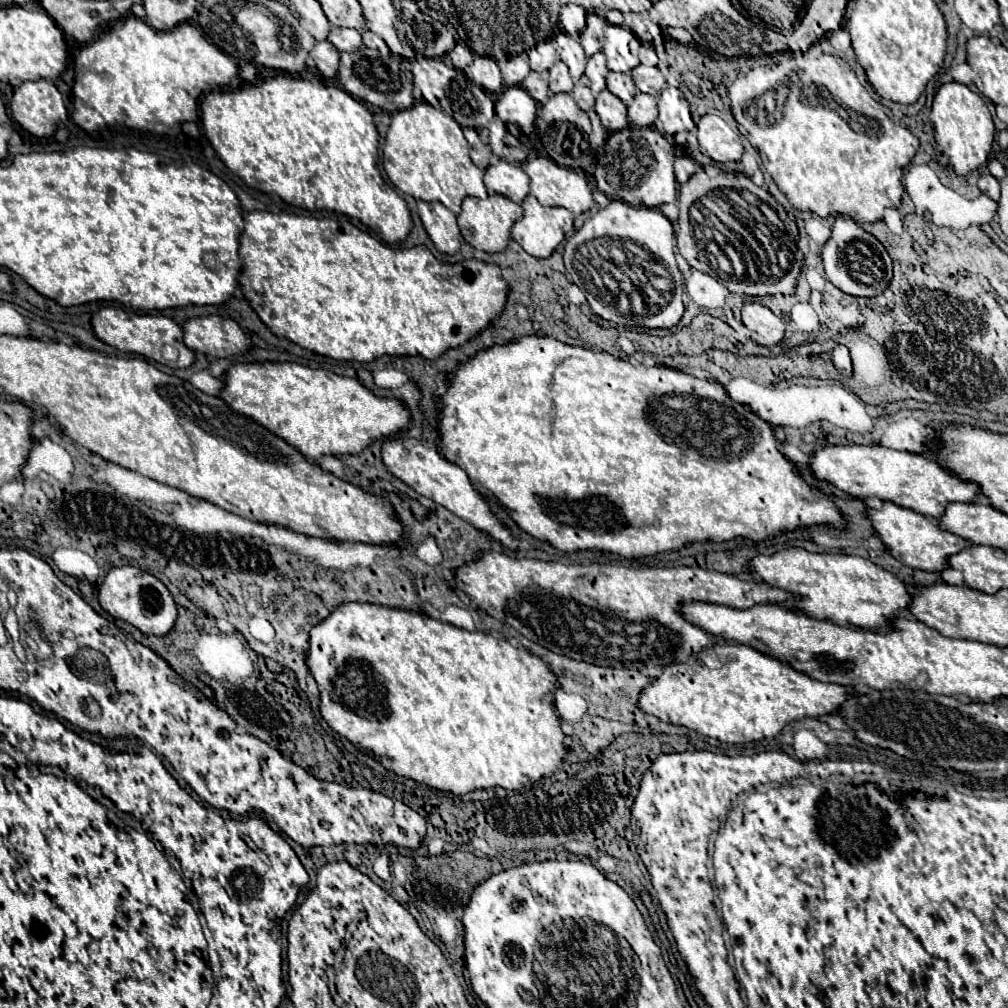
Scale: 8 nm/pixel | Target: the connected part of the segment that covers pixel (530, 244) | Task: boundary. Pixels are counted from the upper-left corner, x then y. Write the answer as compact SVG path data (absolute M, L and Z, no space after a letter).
M532 195L522 201L522 209L524 217L512 225L512 239L534 257L550 257L554 249L564 241L564 231L572 231L572 213L564 207L542 207Z

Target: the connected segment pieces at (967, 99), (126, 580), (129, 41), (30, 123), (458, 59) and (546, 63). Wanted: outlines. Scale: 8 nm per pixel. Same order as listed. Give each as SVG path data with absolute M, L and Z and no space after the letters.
M944 83L934 95L930 109L930 121L934 125L934 137L940 151L950 159L950 167L956 175L968 175L986 165L988 153L994 141L994 123L990 111L980 95L970 91L962 83Z
M132 565L116 567L108 571L104 583L100 585L98 601L100 601L100 607L108 611L112 617L128 621L144 635L164 635L172 629L176 621L176 603L172 601L172 595L164 587L164 583L158 581L154 575Z
M130 15L118 21L99 39L85 44L76 57L76 77L74 77L74 113L72 121L84 131L94 131L102 125L126 125L138 131L150 133L170 133L174 127L198 119L198 99L200 95L212 91L214 87L228 85L236 75L236 63L216 45L206 39L203 32L190 25L180 23L170 31L158 31L148 27L142 19Z
M46 79L22 83L14 91L10 109L20 127L36 137L54 135L58 125L68 119L60 91Z
M458 45L458 49L454 49L454 57L450 53L450 61L452 65L460 65L460 69L464 69L470 63L470 49L466 45Z
M540 41L530 49L530 69L532 71L548 71L558 61L558 53L552 41Z

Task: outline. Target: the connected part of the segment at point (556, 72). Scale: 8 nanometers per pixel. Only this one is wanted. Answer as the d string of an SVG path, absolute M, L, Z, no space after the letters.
M558 61L550 69L550 91L552 93L562 93L562 91L570 93L572 87L574 87L574 83L572 83L572 77L568 73L568 67L562 61Z

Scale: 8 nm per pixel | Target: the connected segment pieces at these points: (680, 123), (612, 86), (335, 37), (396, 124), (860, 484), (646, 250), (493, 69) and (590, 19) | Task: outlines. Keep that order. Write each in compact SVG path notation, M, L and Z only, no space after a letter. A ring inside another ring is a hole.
M666 87L658 97L658 111L660 111L664 133L671 135L675 144L686 145L687 136L696 128L696 125L694 127L684 93L680 93L680 89L676 87Z
M610 71L606 77L606 83L608 83L608 91L614 93L616 97L620 97L624 103L628 103L636 95L636 85L628 73Z
M332 27L328 41L338 49L338 51L356 51L362 45L362 37L356 29L348 27Z
M420 101L416 105L412 105L410 109L404 111L396 111L392 115L392 123L388 127L386 133L386 143L384 143L384 155L382 155L382 165L386 169L386 175L390 177L390 181L402 191L412 195L414 199L422 199L422 201L438 201L442 203L446 209L454 211L456 215L460 213L460 203L464 197L472 195L472 197L480 197L486 199L486 187L484 187L484 171L478 169L470 155L468 155L468 141L462 135L460 125L446 115L444 111L434 109L432 105Z
M826 445L812 453L808 467L818 481L828 481L852 497L878 497L934 519L944 513L948 503L970 503L978 495L976 483L960 481L942 469L938 461L882 445Z
M610 201L608 207L600 209L596 215L592 215L568 241L564 247L564 265L568 275L572 277L572 283L576 283L582 293L586 295L592 311L596 315L600 315L602 319L608 321L618 321L624 325L640 325L640 327L664 327L670 329L674 327L682 313L684 313L684 305L682 305L682 273L676 267L676 259L674 259L674 231L672 231L672 223L662 215L660 209L648 209L648 207L632 207L624 201ZM602 245L618 245L620 249L624 249L632 263L640 265L646 273L652 275L662 275L668 273L668 279L674 281L674 289L672 289L672 299L666 307L662 307L656 315L648 315L648 317L636 317L636 319L626 319L620 317L616 313L616 309L610 303L608 291L602 285L602 277L600 277L600 269L598 263L594 261L594 257L602 257L602 253L598 253L598 247Z
M474 55L472 65L468 65L464 69L464 73L468 75L470 81L474 81L476 85L480 85L486 91L500 91L502 89L502 77L500 77L500 69L496 65L496 61L492 57L482 57L482 55Z
M587 14L586 29L584 29L582 35L580 35L580 43L582 43L582 47L584 47L584 51L586 51L588 57L602 49L600 41L598 41L598 35L600 35L600 30L605 29L606 22L604 18L596 14ZM596 21L598 21L598 23L596 23Z

